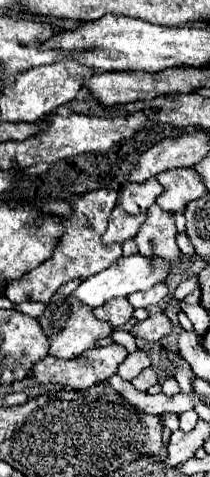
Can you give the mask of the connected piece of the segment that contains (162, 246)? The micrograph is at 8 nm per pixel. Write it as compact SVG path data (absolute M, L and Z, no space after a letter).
M159 205L149 207L149 217L141 225L139 233L135 235L139 253L143 257L161 257L167 263L177 265L181 259L181 251L175 243L175 219L173 213L163 211Z

